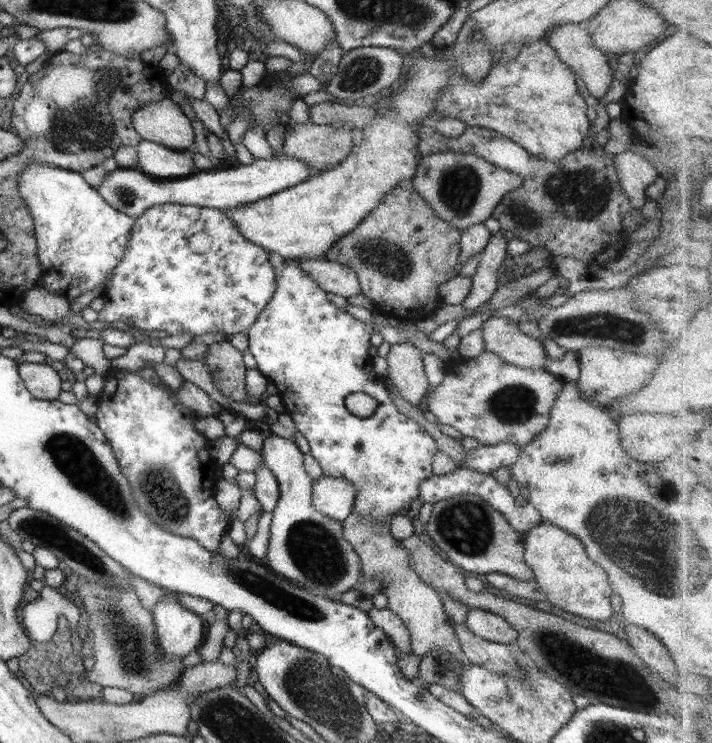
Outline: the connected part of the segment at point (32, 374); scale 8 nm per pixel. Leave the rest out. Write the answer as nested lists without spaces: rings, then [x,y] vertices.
[[[23,363],[19,364],[17,372],[34,398],[49,402],[60,396],[62,379],[54,368],[46,364]]]

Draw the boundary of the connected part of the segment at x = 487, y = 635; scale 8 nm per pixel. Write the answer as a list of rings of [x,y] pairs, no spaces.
[[[469,609],[465,626],[475,635],[490,642],[510,645],[516,642],[519,635],[518,631],[504,618],[480,609]]]

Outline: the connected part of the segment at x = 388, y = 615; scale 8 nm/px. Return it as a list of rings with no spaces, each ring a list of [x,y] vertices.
[[[372,607],[368,612],[372,622],[387,634],[391,642],[399,648],[402,653],[411,653],[410,633],[401,618],[398,618],[390,609],[377,609]]]

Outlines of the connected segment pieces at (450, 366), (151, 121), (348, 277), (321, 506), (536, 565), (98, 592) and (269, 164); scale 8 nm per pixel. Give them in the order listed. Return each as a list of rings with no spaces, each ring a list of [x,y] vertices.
[[[488,351],[475,358],[449,359],[445,367],[444,380],[432,387],[426,398],[428,410],[438,418],[439,423],[453,427],[463,437],[473,438],[480,445],[511,442],[521,447],[534,441],[548,427],[554,401],[563,391],[565,383],[545,370],[528,370],[507,364]]]
[[[169,98],[139,106],[131,121],[144,140],[177,151],[194,144],[191,120]]]
[[[311,259],[301,264],[301,267],[311,276],[326,293],[336,294],[346,299],[361,293],[357,274],[350,267],[339,262]]]
[[[323,475],[313,481],[315,509],[341,523],[353,511],[356,495],[354,484],[343,478]]]
[[[542,522],[523,536],[525,563],[532,569],[533,582],[546,593],[546,600],[560,611],[570,612],[590,620],[608,622],[614,614],[611,597],[614,595],[606,573],[594,564],[586,549],[573,534]]]
[[[80,582],[80,600],[88,616],[88,634],[94,640],[95,663],[83,678],[103,687],[129,690],[136,700],[175,685],[184,670],[179,656],[163,656],[155,642],[153,615],[139,601],[134,589],[116,590],[97,582]]]
[[[275,151],[272,158],[266,160],[256,158],[248,165],[240,165],[233,169],[217,167],[212,170],[198,170],[188,177],[173,180],[151,179],[136,168],[125,169],[116,167],[108,174],[105,173],[95,186],[98,194],[114,210],[122,211],[135,219],[144,214],[152,206],[158,204],[180,204],[184,206],[214,207],[220,210],[237,209],[246,203],[269,197],[278,191],[296,186],[298,183],[310,178],[309,166],[298,160],[290,158],[283,151]]]

